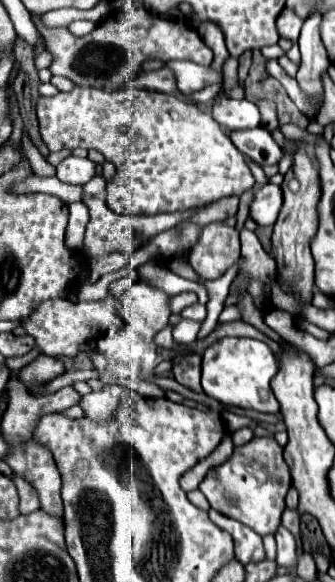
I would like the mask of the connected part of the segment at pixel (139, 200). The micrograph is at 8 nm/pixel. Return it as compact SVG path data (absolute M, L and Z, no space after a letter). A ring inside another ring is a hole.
M75 87L69 93L59 93L55 97L41 97L37 103L39 129L49 151L59 151L63 147L75 149L97 149L103 153L107 161L116 167L115 177L107 182L107 205L115 213L125 215L157 215L157 213L173 213L201 207L209 201L217 201L221 197L239 197L247 189L255 185L255 179L239 153L233 141L219 123L211 117L207 107L189 105L179 101L175 95L145 91L145 89L119 89L119 91L101 91L93 87ZM125 125L129 133L119 133L119 127Z

